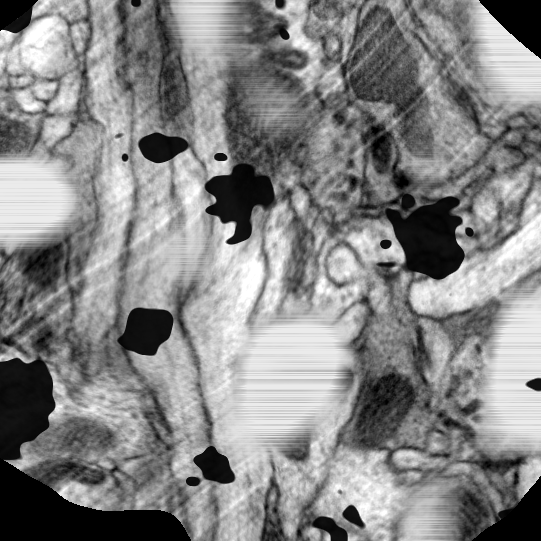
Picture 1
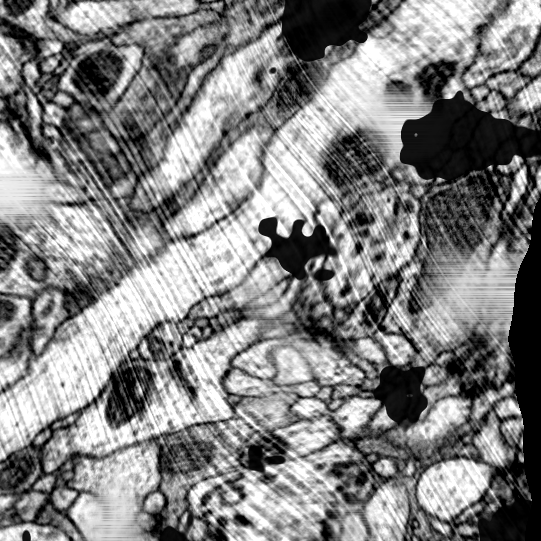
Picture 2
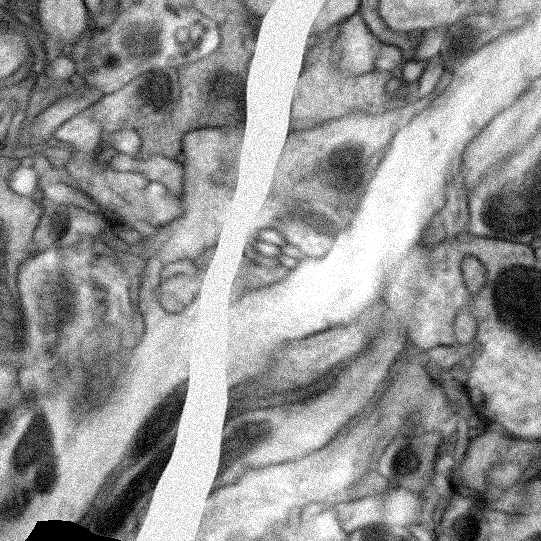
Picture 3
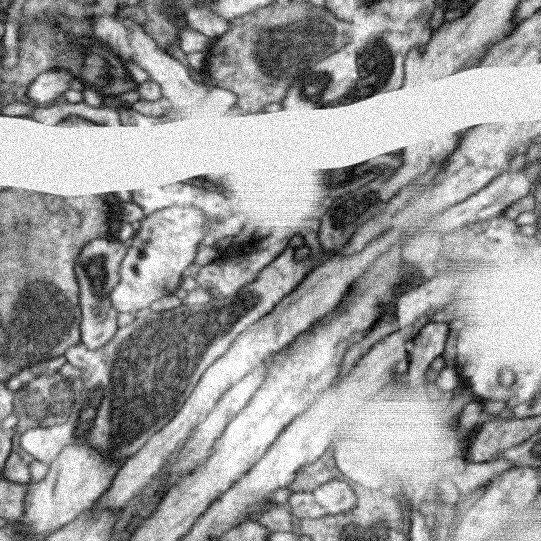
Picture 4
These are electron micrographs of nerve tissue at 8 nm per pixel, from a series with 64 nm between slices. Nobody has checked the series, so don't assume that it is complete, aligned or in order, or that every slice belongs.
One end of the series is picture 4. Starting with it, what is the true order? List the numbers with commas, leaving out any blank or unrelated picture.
4, 1, 2, 3

